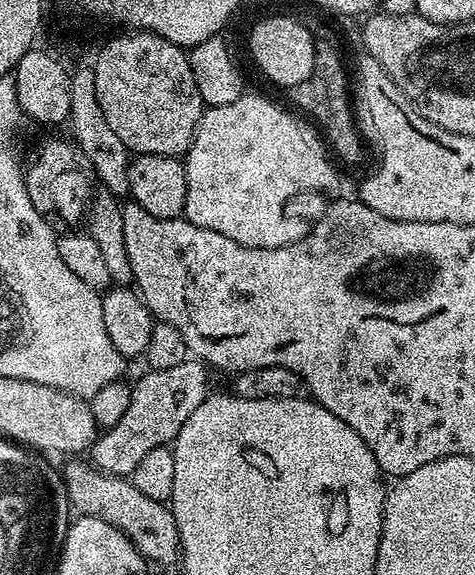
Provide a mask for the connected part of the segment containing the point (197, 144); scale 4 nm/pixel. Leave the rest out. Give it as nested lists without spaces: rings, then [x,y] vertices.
[[[252,94],[240,96],[227,106],[206,107],[201,113],[195,138],[183,157],[187,174],[184,219],[195,226],[203,226],[203,230],[215,230],[215,234],[223,234],[223,238],[231,238],[231,242],[239,242],[248,248],[278,248],[296,244],[304,238],[307,224],[301,220],[288,220],[285,202],[300,192],[331,191],[337,184],[337,172],[329,165],[330,157],[325,157],[309,141],[300,122],[292,116],[294,113],[289,112],[272,104],[265,96]]]

